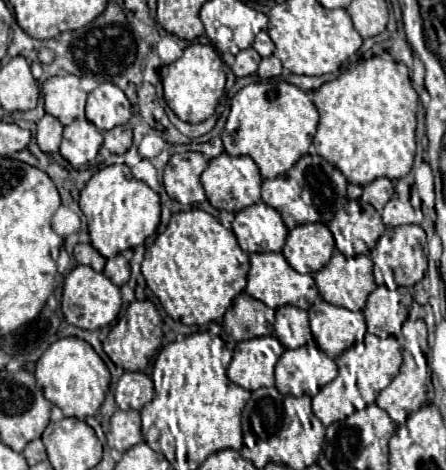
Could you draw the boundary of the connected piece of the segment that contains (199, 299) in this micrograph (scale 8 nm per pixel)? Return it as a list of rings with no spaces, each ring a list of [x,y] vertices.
[[[191,209],[171,217],[167,229],[145,251],[141,271],[171,319],[203,327],[221,323],[223,313],[245,289],[249,255],[239,247],[233,231],[225,229],[213,215]]]

